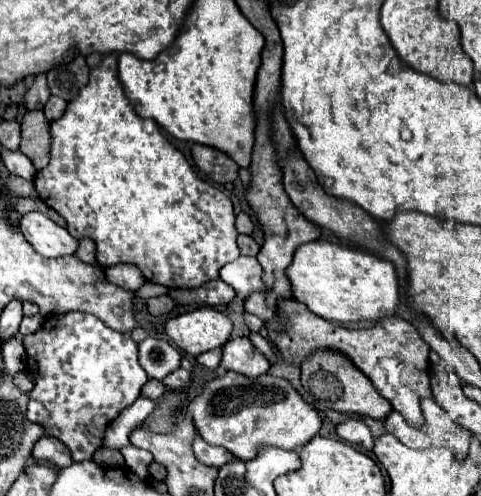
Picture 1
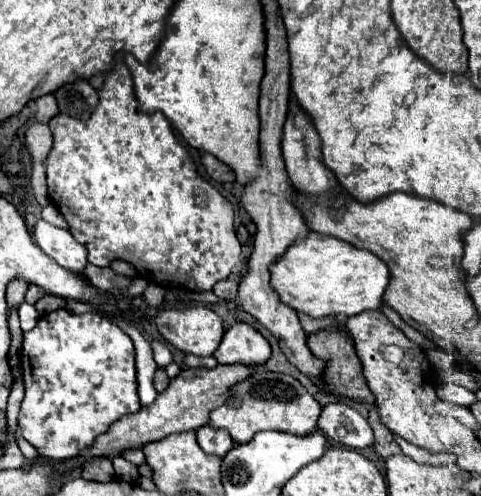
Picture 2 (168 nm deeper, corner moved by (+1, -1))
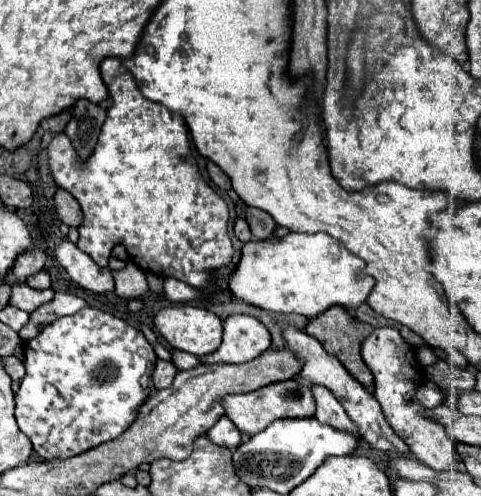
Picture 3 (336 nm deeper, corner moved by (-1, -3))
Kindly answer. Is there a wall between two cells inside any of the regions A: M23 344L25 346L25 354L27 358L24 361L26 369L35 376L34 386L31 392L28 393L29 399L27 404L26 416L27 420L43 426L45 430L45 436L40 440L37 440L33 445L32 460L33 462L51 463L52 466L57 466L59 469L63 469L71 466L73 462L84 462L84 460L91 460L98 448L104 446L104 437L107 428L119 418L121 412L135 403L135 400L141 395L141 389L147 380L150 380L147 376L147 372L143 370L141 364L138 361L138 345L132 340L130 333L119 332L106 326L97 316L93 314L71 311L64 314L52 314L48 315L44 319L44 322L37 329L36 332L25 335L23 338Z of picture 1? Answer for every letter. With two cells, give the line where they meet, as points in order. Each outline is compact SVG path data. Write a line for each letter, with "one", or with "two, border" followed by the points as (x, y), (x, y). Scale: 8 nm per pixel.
A: two, border (45, 435), (55, 437), (66, 449), (73, 461)

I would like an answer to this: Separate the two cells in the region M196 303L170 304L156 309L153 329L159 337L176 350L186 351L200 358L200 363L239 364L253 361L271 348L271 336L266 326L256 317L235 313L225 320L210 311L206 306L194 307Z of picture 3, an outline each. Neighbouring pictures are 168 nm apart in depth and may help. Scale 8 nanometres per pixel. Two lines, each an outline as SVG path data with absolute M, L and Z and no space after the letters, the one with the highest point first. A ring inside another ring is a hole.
M196 303L170 304L156 309L153 320L153 329L159 337L176 350L186 351L195 357L205 356L220 348L223 340L223 320L210 311L206 306L194 307Z
M235 313L223 320L223 340L214 353L200 356L200 363L239 364L253 361L271 348L271 336L256 317Z

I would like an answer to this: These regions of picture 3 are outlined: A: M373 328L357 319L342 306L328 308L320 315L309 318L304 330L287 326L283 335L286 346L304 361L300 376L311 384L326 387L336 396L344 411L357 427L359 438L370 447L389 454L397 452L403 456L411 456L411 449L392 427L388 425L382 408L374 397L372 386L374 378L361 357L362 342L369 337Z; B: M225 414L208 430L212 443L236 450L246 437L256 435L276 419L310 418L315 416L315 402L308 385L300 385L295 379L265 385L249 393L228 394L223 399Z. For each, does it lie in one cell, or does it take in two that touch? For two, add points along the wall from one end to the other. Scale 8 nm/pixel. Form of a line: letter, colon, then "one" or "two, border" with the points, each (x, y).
A: two, border (302, 330), (314, 337), (328, 352), (333, 354), (362, 384), (371, 388)
B: two, border (225, 413), (234, 425), (245, 437)

